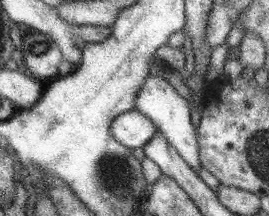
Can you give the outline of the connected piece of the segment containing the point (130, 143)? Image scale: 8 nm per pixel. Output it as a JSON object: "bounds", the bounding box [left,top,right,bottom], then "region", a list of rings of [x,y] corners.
{"bounds":[110,108,156,150],"region":[[[133,108],[115,116],[110,130],[114,140],[131,150],[142,148],[156,134],[154,123]]]}

